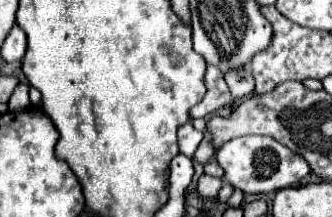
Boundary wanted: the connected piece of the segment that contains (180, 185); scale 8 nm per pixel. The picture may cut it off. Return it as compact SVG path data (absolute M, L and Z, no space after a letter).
M176 155L170 163L172 167L172 175L170 175L170 191L176 191L178 197L184 197L186 187L192 181L194 175L194 167L192 161L186 155Z

